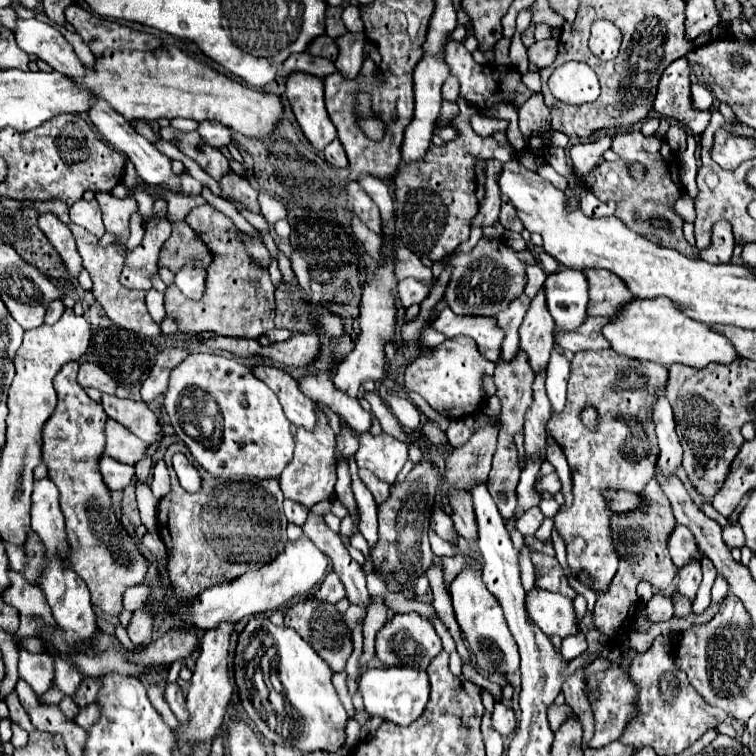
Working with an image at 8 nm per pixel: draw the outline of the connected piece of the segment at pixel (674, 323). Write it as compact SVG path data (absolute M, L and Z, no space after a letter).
M668 297L634 299L624 307L620 315L612 317L610 323L604 325L602 333L616 353L630 359L652 361L664 367L670 367L672 363L682 363L694 369L704 369L710 363L730 365L740 357L734 345L724 335L720 335L714 327L706 323L686 317L680 307Z

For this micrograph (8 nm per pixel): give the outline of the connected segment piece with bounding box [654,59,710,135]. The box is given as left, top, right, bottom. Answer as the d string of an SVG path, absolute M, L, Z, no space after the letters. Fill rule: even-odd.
M676 59L662 75L654 109L700 135L710 121L710 111L696 111L690 93L690 69L686 59Z

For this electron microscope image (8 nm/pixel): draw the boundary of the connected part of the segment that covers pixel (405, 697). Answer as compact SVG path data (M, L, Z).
M380 667L380 669L368 669L360 677L360 693L364 697L364 707L370 715L378 715L384 721L396 723L396 725L410 725L416 721L428 703L430 697L430 683L428 675L422 669L416 667Z

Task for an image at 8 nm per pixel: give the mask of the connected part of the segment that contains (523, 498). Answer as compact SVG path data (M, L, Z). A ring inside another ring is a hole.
M526 457L526 469L522 471L522 477L520 477L520 483L518 483L518 489L516 489L518 503L516 503L514 517L520 517L522 513L526 513L528 509L532 509L540 503L542 497L534 489L534 479L536 479L536 473L538 473L540 465L542 465L540 459L528 459Z

